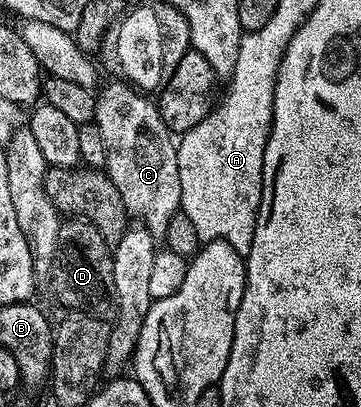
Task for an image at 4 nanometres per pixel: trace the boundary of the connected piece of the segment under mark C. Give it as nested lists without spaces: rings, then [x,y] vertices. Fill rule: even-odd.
[[[115,80],[103,89],[98,89],[95,97],[95,117],[93,123],[99,127],[101,142],[105,150],[107,177],[117,186],[117,194],[121,194],[123,204],[128,213],[150,230],[152,236],[163,237],[166,226],[175,212],[180,211],[181,174],[177,166],[177,140],[169,126],[162,121],[158,103],[148,98],[140,89],[130,83]]]

